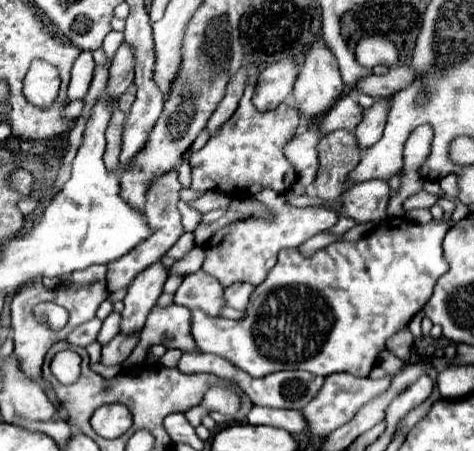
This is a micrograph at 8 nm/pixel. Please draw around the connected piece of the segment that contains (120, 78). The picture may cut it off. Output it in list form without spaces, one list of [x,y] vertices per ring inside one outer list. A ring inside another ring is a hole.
[[[121,43],[117,49],[113,63],[111,63],[111,79],[109,79],[109,91],[117,99],[131,83],[133,83],[133,53],[129,43]]]

